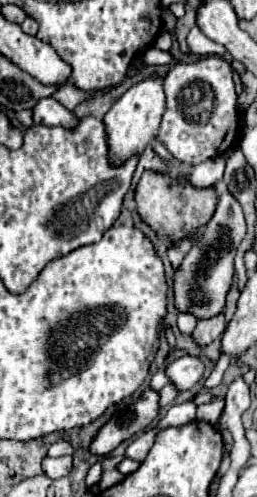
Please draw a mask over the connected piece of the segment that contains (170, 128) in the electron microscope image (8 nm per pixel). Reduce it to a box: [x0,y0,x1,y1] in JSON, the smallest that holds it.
[157,57,239,165]

